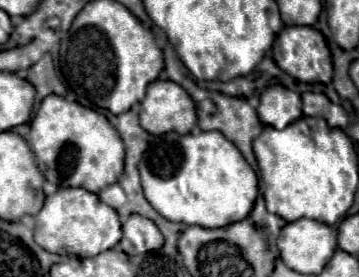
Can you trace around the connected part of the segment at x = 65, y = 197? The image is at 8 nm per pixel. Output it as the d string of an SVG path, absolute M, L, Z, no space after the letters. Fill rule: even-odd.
M60 188L52 196L46 196L42 210L34 216L34 240L44 250L54 254L96 256L116 246L122 238L118 212L100 202L98 194L84 188Z

